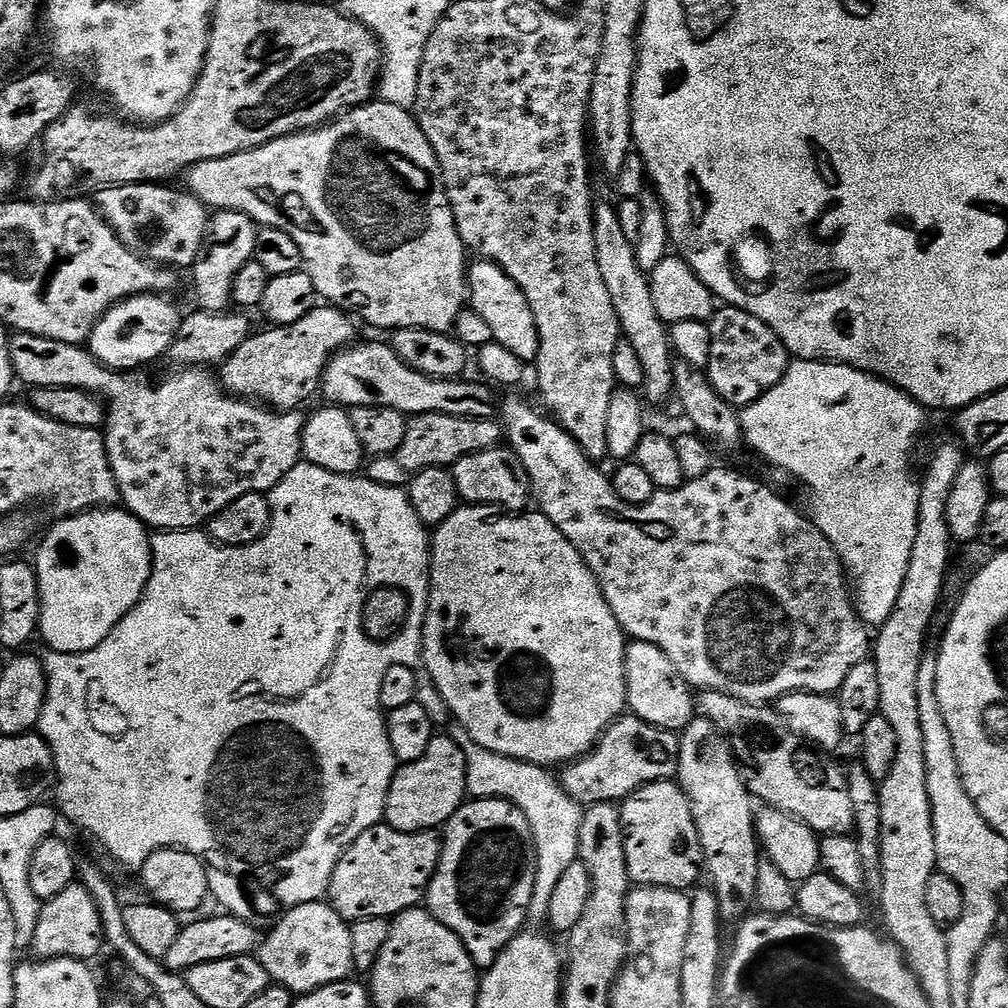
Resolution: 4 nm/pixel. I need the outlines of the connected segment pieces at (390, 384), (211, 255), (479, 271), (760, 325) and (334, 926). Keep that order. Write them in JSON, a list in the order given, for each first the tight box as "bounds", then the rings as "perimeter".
[{"bounds":[322,342,498,420],"perimeter":[[[356,342],[349,347],[341,348],[326,366],[322,381],[322,396],[324,392],[325,398],[328,399],[325,401],[329,405],[339,406],[345,410],[362,406],[389,408],[403,412],[409,418],[422,414],[450,414],[451,416],[469,416],[475,420],[490,420],[497,415],[498,400],[496,404],[496,396],[487,383],[475,384],[472,380],[464,380],[465,378],[440,380],[437,376],[428,376],[425,372],[419,372],[417,368],[407,364],[397,354],[391,343],[389,345],[360,343]]]},{"bounds":[190,211,258,312],"perimeter":[[[217,211],[208,221],[208,232],[196,263],[190,269],[192,284],[196,287],[196,300],[205,312],[226,312],[232,304],[234,278],[246,262],[254,259],[256,254],[256,233],[258,225],[245,212]]]},{"bounds":[466,259,540,361],"perimeter":[[[477,259],[475,263],[466,272],[466,280],[470,285],[470,308],[475,311],[475,319],[483,318],[490,325],[490,334],[495,343],[506,346],[506,350],[518,354],[522,361],[535,361],[540,349],[540,339],[526,294],[522,294],[510,274],[503,272],[491,260]]]},{"bounds":[706,306,790,410],"perimeter":[[[720,306],[712,316],[708,329],[710,330],[710,362],[706,369],[708,381],[712,383],[714,390],[718,390],[720,397],[733,408],[739,410],[750,402],[758,402],[758,398],[762,398],[766,390],[782,382],[782,374],[786,374],[790,363],[790,353],[782,338],[778,338],[778,334],[774,334],[774,330],[770,330],[770,326],[762,322],[762,318],[750,314],[745,307]]]},{"bounds":[258,900,354,994],"perimeter":[[[315,900],[294,906],[273,924],[276,925],[268,936],[266,932],[258,949],[258,959],[271,983],[286,986],[293,994],[303,994],[353,975],[354,945],[350,943],[350,924],[333,910],[331,903]]]}]

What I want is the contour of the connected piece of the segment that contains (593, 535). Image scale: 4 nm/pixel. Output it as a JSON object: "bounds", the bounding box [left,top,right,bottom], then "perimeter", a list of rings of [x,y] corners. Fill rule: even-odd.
{"bounds":[502,400,870,705],"perimeter":[[[508,400],[502,404],[502,428],[506,433],[506,444],[518,454],[522,466],[526,466],[535,507],[546,518],[550,518],[554,526],[558,526],[558,530],[572,543],[574,550],[578,550],[586,566],[590,566],[602,586],[606,602],[610,602],[610,610],[614,610],[614,618],[618,618],[622,626],[625,637],[658,646],[658,650],[662,650],[662,654],[666,654],[666,658],[670,658],[670,662],[678,666],[678,674],[682,674],[682,678],[686,678],[686,682],[691,684],[693,689],[725,692],[747,704],[766,705],[771,705],[791,692],[813,692],[831,696],[839,693],[842,682],[846,682],[846,674],[850,674],[850,670],[854,670],[858,662],[869,659],[870,628],[861,620],[854,603],[844,562],[835,546],[826,538],[826,534],[822,534],[822,530],[818,530],[816,523],[801,509],[800,513],[794,505],[787,504],[774,489],[759,484],[754,477],[743,476],[740,472],[731,472],[730,469],[720,466],[713,466],[710,474],[702,474],[702,478],[689,480],[680,488],[658,490],[652,495],[650,502],[642,506],[627,504],[622,502],[622,498],[618,498],[611,479],[600,473],[601,465],[585,454],[582,446],[574,442],[574,438],[562,425],[543,411],[540,412],[535,412],[524,400]]]}

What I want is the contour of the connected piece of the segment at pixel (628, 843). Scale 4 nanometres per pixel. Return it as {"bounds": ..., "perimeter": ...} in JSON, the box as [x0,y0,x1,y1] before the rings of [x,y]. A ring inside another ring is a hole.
{"bounds":[620,780,702,890],"perimeter":[[[659,780],[653,784],[642,786],[631,798],[623,801],[620,808],[620,821],[624,827],[628,878],[633,885],[645,888],[688,890],[697,883],[695,880],[702,876],[698,830],[694,826],[694,818],[690,814],[690,802],[684,791],[681,790],[679,783],[672,780]]]}

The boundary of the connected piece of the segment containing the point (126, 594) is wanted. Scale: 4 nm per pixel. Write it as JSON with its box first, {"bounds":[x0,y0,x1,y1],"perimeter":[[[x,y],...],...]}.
{"bounds":[34,506,152,652],"perimeter":[[[123,506],[89,508],[86,512],[79,512],[77,516],[65,516],[57,519],[55,522],[57,524],[45,534],[44,541],[41,542],[40,549],[36,552],[36,560],[34,559],[36,577],[40,587],[40,627],[38,632],[41,637],[44,635],[44,640],[48,643],[47,647],[54,652],[85,652],[86,650],[94,650],[94,646],[101,644],[112,633],[114,626],[118,626],[118,622],[122,622],[124,615],[142,598],[144,587],[148,585],[148,579],[152,573],[152,541],[150,532],[139,518],[133,516]]]}

